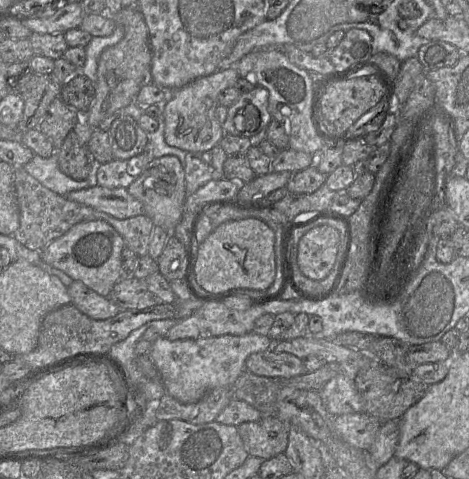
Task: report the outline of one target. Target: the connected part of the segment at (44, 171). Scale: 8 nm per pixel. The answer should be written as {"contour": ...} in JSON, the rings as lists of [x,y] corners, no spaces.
{"contour":[[[56,151],[48,158],[35,154],[23,168],[43,186],[59,195],[97,185],[95,173],[84,180],[74,180],[64,174],[59,168]]]}

